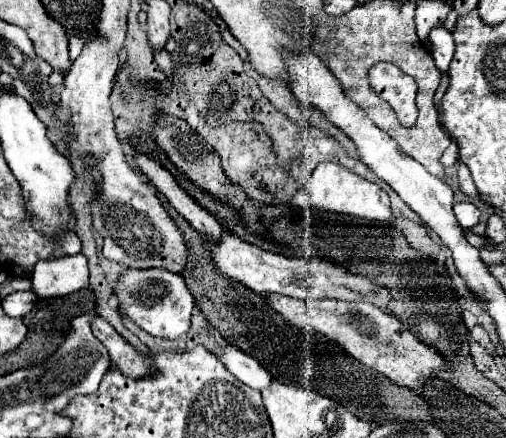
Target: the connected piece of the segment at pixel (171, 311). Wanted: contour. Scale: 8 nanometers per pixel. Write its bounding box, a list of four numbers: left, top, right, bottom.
[114,267,194,339]

